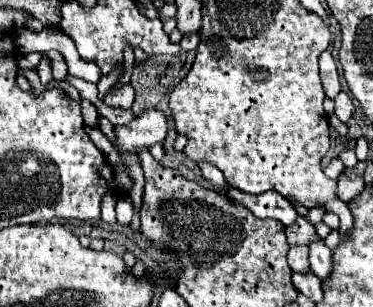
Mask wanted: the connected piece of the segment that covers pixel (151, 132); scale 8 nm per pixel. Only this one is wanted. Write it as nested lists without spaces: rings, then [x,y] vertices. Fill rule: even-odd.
[[[156,107],[146,109],[140,117],[124,127],[116,127],[118,153],[138,153],[142,145],[162,143],[168,131],[168,115]]]

